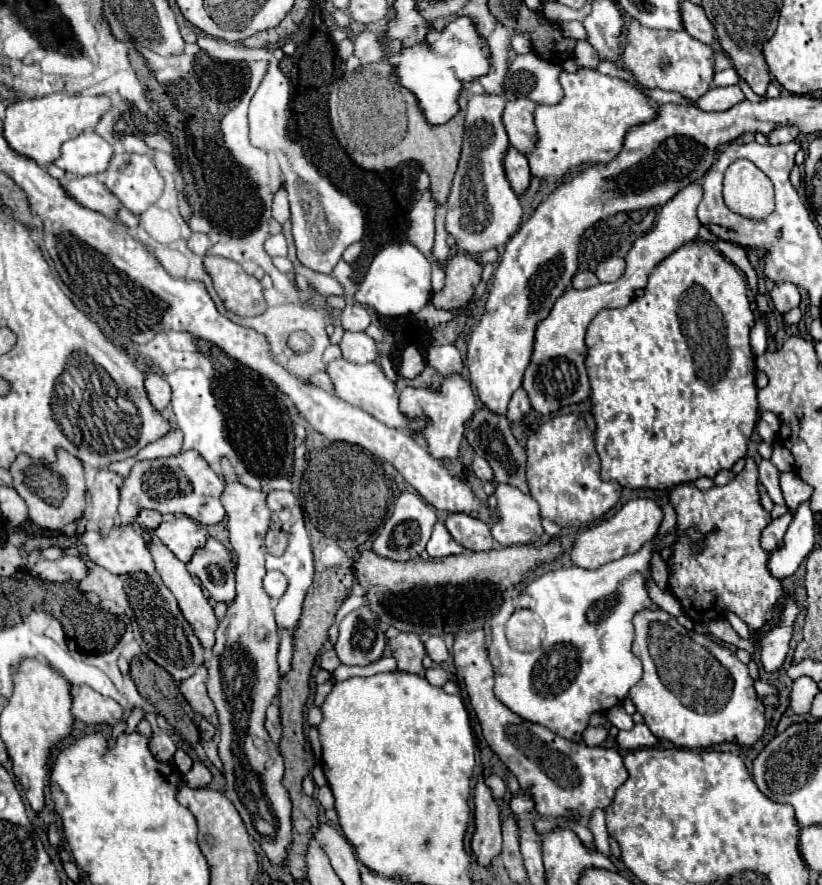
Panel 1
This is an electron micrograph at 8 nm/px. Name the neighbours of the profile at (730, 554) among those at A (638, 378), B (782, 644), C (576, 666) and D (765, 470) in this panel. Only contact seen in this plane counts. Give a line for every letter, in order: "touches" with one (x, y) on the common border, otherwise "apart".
A: touches (681, 484)
B: touches (762, 630)
C: touches (671, 551)
D: touches (757, 475)

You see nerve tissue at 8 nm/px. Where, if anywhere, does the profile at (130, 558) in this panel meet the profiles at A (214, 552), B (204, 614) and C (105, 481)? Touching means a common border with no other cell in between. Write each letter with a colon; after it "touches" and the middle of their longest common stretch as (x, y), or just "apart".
A: apart
B: touches (151, 556)
C: touches (105, 533)

